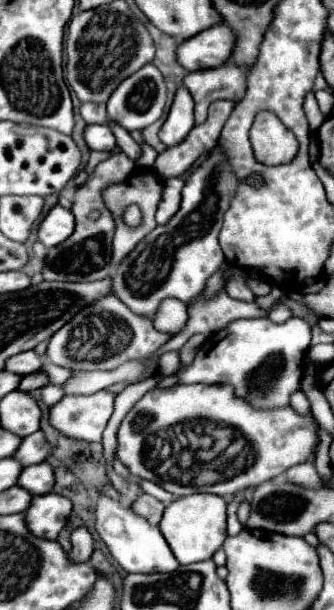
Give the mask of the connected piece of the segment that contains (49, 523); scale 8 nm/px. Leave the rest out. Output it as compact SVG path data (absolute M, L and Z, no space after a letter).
M60 494L34 496L30 508L26 510L26 524L30 532L38 538L56 540L60 530L66 526L72 512L72 502Z

